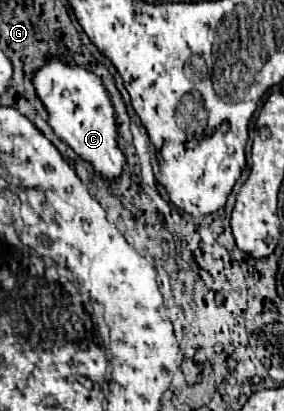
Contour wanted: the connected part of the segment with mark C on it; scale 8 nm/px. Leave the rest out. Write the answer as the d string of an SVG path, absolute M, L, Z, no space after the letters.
M51 57L33 73L33 85L37 99L47 109L49 125L55 135L61 137L83 161L91 163L103 179L117 179L123 173L125 155L119 149L117 113L103 79L81 65L63 63L59 57Z

